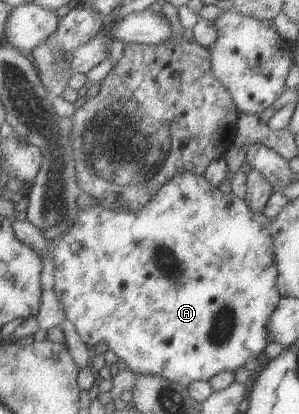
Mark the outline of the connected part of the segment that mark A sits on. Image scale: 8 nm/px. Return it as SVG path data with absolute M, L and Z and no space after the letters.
M194 172L178 174L168 182L150 203L139 212L130 210L111 210L100 203L84 207L76 218L72 229L61 238L56 238L54 290L58 301L64 307L66 318L77 327L80 339L92 350L100 341L104 341L108 349L122 358L132 371L150 376L162 376L179 384L190 385L193 381L206 380L224 370L236 371L246 365L250 359L260 356L269 341L269 319L279 306L283 295L278 288L278 266L275 260L275 243L271 234L272 220L264 213L251 210L246 200L227 194L219 187L210 185L206 177Z

